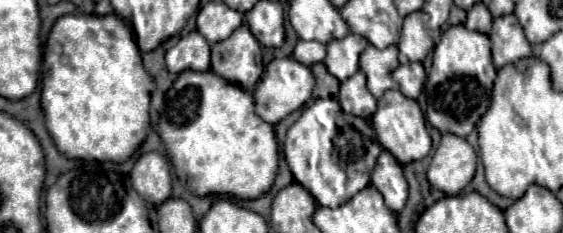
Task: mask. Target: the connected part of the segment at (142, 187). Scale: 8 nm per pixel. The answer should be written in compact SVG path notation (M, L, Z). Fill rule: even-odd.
M156 151L140 155L130 171L130 181L136 193L150 205L164 203L172 193L170 165L166 157Z

